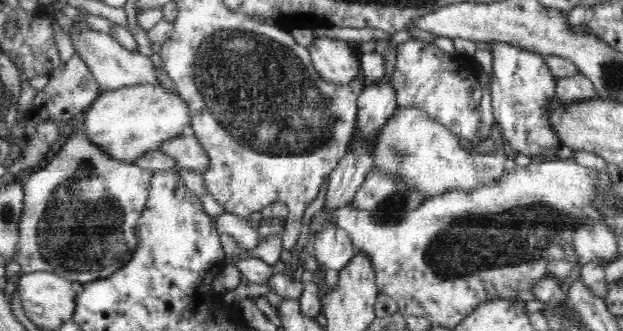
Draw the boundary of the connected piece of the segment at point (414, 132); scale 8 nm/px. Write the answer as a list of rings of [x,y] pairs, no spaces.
[[[397,107],[373,145],[373,170],[399,176],[426,196],[497,183],[516,166],[512,156],[505,156],[501,140],[497,140],[491,153],[474,154],[460,146],[459,138],[449,129],[416,107]]]

